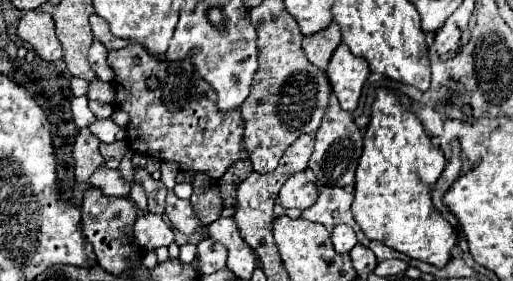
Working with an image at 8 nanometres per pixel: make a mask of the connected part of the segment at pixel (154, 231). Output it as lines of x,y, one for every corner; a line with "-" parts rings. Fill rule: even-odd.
145,213
145,215
137,217
134,225
134,235
137,243
145,251
151,251
151,249
173,243
171,227
167,227
165,221
161,219
161,215
155,215
155,213

